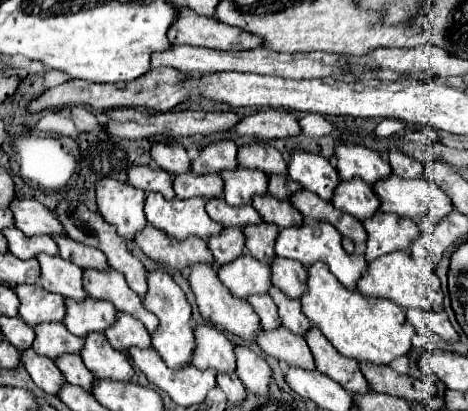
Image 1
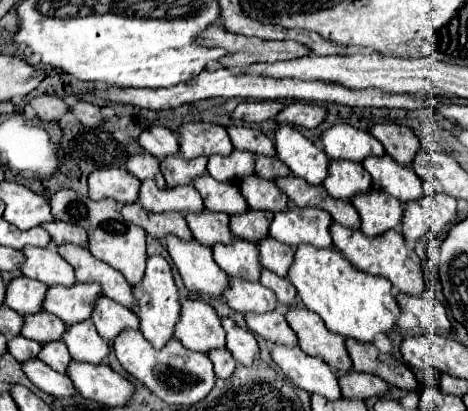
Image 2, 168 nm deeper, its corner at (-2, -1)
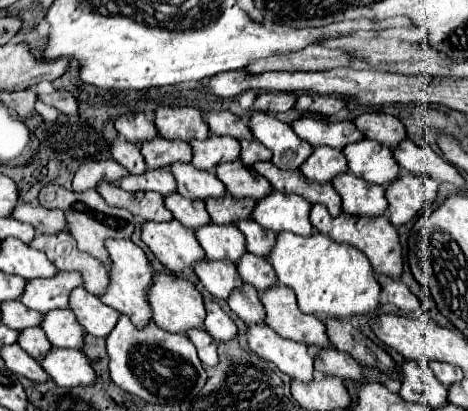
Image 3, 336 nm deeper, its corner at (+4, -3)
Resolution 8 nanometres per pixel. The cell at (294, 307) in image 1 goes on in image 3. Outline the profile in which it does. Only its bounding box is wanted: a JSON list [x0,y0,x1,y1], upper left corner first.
[238,254,278,292]

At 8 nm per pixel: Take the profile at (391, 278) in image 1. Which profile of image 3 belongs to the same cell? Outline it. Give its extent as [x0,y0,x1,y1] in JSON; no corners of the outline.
[310,204,404,278]

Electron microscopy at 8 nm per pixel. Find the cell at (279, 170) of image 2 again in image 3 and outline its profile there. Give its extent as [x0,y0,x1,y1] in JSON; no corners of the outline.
[240,140,272,168]

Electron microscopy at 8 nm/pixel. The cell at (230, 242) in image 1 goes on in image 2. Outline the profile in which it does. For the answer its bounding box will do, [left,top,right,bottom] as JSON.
[184,210,234,246]

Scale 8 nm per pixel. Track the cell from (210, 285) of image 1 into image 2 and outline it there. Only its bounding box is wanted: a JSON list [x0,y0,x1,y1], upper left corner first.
[166,236,228,298]

